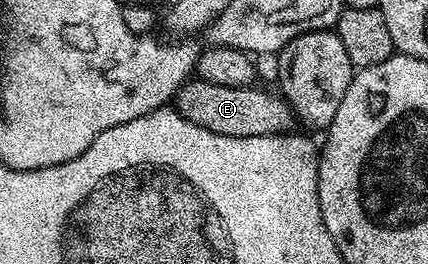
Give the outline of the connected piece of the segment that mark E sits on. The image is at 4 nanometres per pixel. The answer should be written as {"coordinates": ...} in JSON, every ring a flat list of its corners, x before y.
{"coordinates":[[190,79,177,91,175,108,191,123,211,131,215,135,227,135,228,137,262,137,263,135,285,135,295,125,293,109,285,102,285,98,276,92,268,93,258,87,219,87,219,83,207,83,200,79]]}

